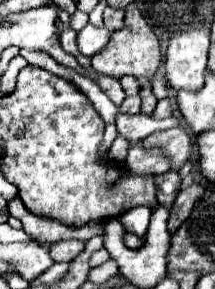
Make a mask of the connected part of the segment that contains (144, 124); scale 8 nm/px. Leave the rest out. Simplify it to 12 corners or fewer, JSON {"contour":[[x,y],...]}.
{"contour":[[119,114],[117,132],[133,146],[155,130],[179,124],[175,116],[155,120]]}

